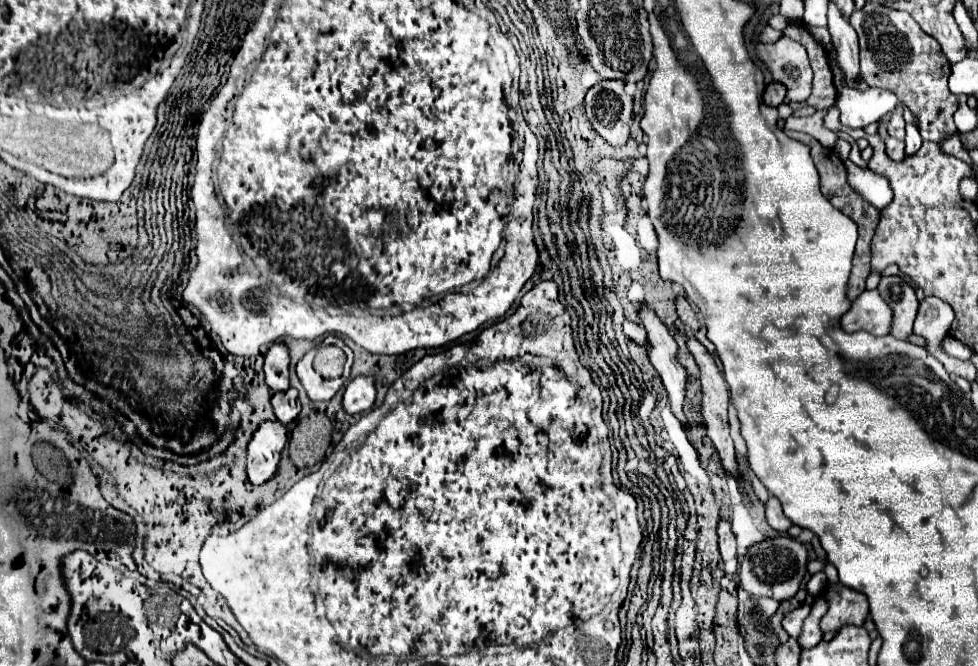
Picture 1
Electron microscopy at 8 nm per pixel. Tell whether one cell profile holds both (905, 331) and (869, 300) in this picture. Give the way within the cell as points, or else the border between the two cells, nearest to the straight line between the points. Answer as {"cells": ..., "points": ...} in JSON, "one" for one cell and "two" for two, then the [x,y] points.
{"cells":"two","points":[[877,289],[879,291],[879,294],[883,297],[883,300],[887,301],[887,304],[889,304],[893,311],[890,335]]}

